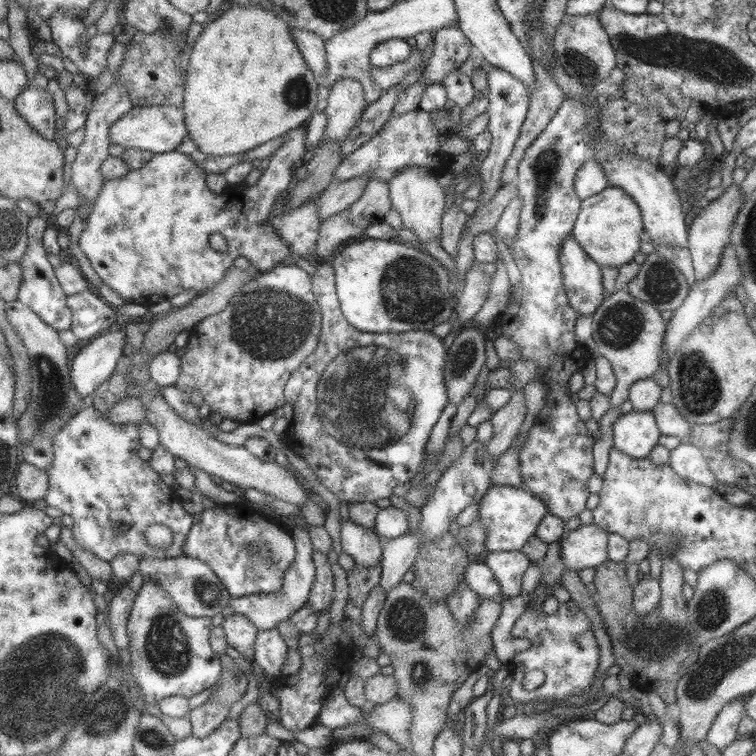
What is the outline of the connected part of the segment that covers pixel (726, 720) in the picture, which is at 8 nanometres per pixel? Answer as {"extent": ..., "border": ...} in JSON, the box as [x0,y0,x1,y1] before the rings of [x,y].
{"extent":[704,696,747,754],"border":[[[737,696],[737,698],[727,702],[707,730],[704,741],[719,751],[720,754],[723,748],[726,748],[739,737],[737,724],[745,715],[746,702],[747,696]]]}

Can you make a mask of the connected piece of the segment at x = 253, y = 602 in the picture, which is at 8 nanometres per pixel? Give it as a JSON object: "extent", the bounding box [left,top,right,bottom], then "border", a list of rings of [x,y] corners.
{"extent":[228,527,315,631],"border":[[[291,527],[289,533],[294,542],[295,558],[281,578],[281,588],[277,592],[271,592],[271,594],[256,593],[255,595],[229,599],[228,605],[233,608],[233,612],[245,616],[255,625],[255,628],[261,631],[275,628],[278,622],[291,617],[308,600],[315,574],[315,565],[311,559],[311,552],[314,548],[305,527]]]}

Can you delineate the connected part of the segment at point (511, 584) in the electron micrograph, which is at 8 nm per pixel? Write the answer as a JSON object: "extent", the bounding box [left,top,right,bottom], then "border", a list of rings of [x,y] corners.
{"extent":[485,550,530,596],"border":[[[520,550],[495,551],[485,553],[485,562],[499,583],[502,596],[517,596],[521,578],[530,560]]]}

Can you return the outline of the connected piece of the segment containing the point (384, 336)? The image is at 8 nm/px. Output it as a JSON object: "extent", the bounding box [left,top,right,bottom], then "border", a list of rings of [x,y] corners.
{"extent":[279,260,448,503],"border":[[[319,260],[315,262],[315,273],[310,276],[310,292],[315,296],[316,304],[319,306],[321,314],[321,333],[319,333],[319,342],[315,350],[303,360],[302,364],[291,374],[284,386],[284,403],[279,411],[287,420],[285,427],[285,440],[283,445],[291,450],[293,460],[303,458],[307,466],[311,468],[313,474],[318,478],[321,486],[327,488],[340,501],[344,500],[350,503],[374,503],[379,498],[389,498],[395,486],[401,486],[406,482],[414,482],[419,473],[419,464],[423,460],[425,451],[425,442],[429,438],[429,432],[433,424],[437,422],[441,410],[448,403],[447,390],[443,383],[444,361],[447,357],[447,350],[443,348],[443,338],[433,334],[431,331],[407,331],[402,333],[376,333],[361,332],[353,328],[342,316],[339,309],[338,299],[336,298],[334,288],[334,271],[331,265],[322,264]]]}

